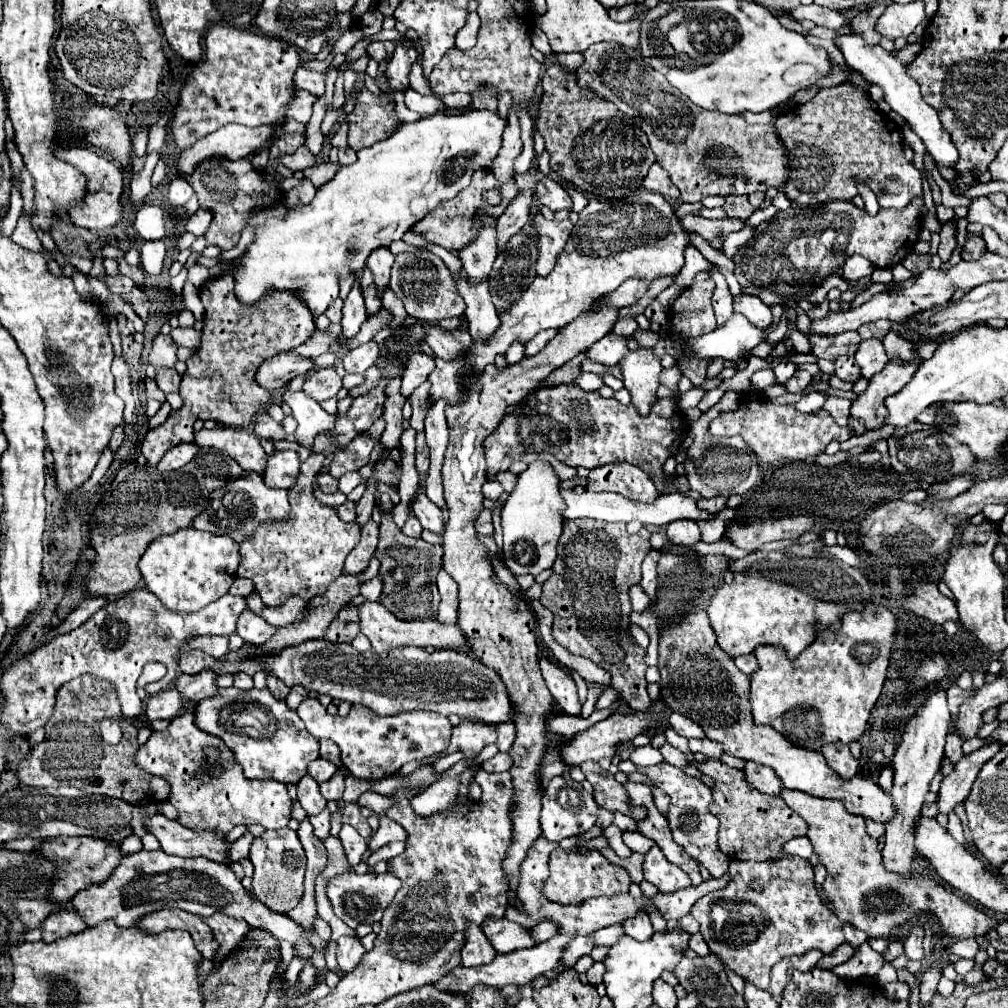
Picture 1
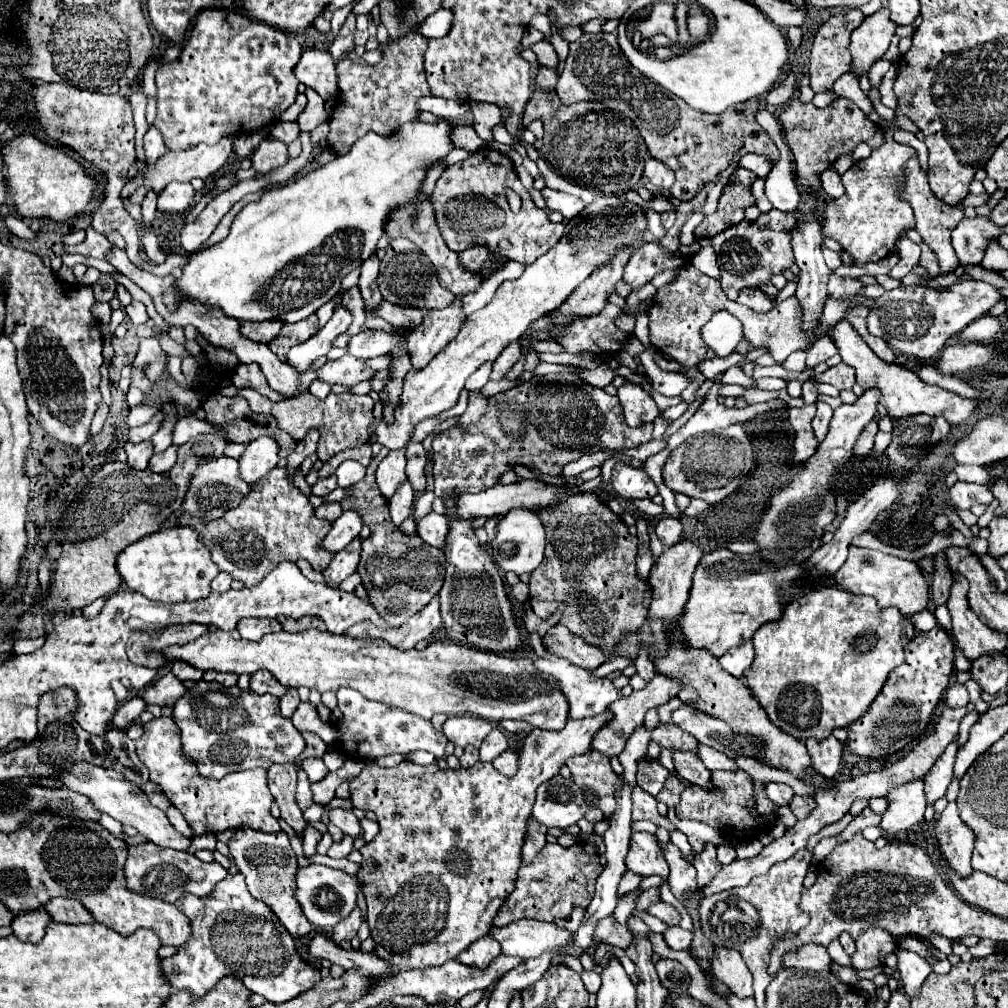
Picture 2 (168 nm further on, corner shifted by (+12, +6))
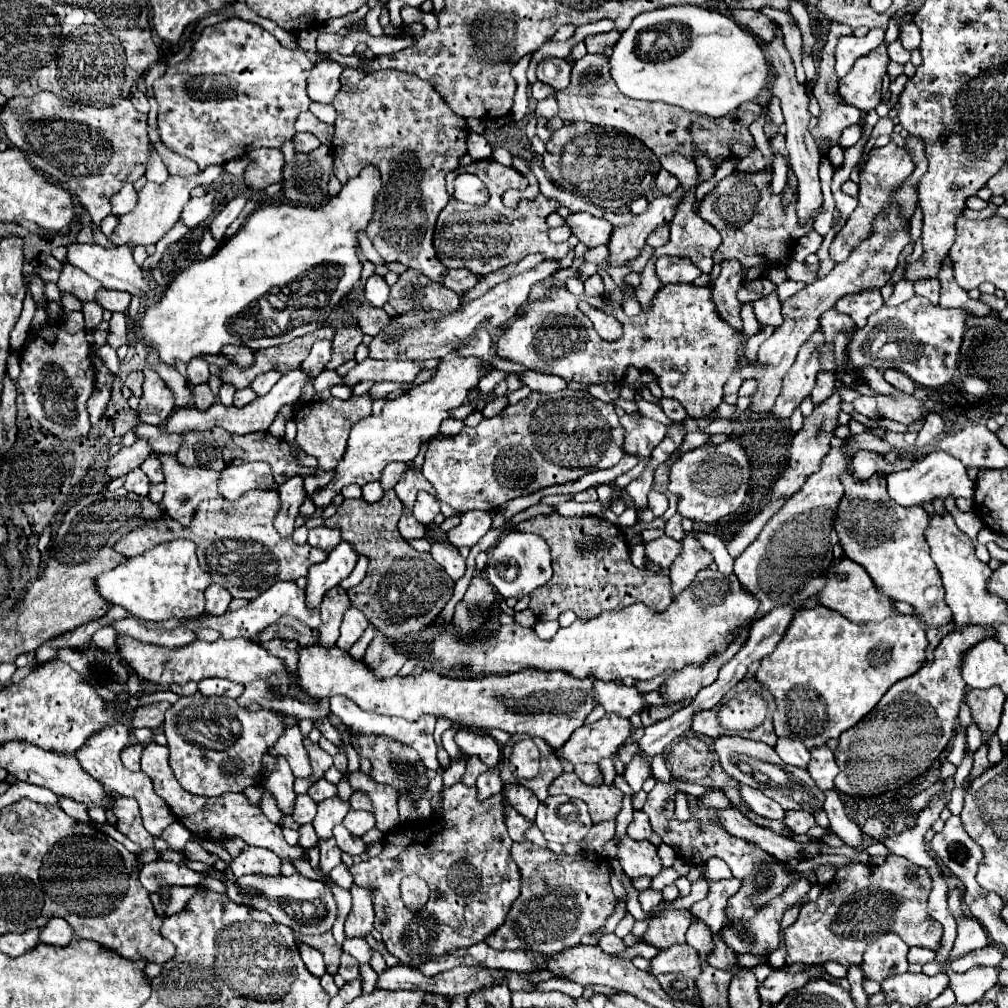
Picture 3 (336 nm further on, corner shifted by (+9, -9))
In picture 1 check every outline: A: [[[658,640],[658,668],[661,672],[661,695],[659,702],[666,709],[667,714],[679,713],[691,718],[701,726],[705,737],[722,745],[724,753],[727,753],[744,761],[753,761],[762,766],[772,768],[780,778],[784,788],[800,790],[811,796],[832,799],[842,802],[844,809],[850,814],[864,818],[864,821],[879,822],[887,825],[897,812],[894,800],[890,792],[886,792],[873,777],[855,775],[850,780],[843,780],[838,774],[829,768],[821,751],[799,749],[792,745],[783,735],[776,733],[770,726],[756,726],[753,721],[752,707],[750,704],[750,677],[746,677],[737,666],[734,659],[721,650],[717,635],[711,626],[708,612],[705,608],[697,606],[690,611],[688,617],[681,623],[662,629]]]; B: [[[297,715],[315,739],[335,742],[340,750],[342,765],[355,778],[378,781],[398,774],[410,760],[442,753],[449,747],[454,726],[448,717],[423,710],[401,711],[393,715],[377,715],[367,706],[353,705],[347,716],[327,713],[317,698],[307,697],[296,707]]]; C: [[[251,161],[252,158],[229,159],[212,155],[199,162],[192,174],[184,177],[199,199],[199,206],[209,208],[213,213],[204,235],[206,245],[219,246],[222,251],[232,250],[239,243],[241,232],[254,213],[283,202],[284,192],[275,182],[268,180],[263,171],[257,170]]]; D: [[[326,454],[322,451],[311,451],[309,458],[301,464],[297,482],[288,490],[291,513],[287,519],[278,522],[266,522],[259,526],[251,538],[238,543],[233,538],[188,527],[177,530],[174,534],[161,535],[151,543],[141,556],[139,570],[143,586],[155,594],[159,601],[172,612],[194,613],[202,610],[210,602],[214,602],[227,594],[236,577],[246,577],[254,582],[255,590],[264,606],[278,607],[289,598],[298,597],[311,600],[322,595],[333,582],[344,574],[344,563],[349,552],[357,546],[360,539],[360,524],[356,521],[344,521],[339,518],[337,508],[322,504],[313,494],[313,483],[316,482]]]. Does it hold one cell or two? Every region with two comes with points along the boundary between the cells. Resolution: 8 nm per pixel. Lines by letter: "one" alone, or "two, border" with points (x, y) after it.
A: one
B: one
C: one
D: two, border (239, 543), (238, 552), (241, 561), (236, 570), (237, 575)

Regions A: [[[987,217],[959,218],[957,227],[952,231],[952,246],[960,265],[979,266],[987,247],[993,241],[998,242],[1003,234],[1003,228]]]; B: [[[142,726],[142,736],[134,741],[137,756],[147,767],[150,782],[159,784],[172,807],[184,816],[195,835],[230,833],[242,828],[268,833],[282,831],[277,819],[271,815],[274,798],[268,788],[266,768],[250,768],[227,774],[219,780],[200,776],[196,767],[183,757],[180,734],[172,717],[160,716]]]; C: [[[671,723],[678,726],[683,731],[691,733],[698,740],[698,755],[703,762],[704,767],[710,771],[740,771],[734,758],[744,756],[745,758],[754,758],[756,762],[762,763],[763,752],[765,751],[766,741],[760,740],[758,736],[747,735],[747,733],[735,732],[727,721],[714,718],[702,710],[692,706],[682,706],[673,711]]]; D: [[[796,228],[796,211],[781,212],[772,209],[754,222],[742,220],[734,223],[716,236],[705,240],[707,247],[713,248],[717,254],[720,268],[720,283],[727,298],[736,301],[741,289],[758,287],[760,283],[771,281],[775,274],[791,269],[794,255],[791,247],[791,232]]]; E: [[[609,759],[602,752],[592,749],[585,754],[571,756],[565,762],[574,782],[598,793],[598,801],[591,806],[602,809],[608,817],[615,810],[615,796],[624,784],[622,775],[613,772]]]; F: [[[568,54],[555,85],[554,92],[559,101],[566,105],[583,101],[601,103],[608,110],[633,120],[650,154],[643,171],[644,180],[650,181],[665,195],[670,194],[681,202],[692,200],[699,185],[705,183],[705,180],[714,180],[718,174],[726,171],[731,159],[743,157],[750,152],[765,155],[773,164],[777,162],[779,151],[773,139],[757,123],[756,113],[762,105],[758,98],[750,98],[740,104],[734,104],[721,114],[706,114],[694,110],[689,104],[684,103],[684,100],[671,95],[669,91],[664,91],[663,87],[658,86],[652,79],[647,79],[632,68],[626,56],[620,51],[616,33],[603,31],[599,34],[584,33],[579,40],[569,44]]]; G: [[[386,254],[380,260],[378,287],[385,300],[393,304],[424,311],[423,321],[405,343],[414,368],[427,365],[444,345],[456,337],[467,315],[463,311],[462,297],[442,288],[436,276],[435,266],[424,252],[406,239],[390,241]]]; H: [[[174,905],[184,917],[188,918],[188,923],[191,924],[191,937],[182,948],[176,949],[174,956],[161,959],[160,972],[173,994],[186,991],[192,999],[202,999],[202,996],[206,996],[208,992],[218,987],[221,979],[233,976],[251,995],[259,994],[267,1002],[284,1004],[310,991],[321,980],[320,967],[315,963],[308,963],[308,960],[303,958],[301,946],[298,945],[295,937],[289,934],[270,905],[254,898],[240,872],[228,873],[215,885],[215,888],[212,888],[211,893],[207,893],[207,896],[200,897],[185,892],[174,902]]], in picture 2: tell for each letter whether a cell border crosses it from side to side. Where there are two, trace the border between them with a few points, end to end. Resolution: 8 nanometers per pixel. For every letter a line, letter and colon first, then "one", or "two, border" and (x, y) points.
A: one
B: one
C: two, border (699, 744), (702, 743), (715, 747), (733, 759)
D: one
E: one
F: two, border (650, 157), (662, 160), (674, 174), (675, 179), (669, 189), (669, 193)
G: two, border (455, 296), (446, 306), (431, 308), (425, 312)
H: one

